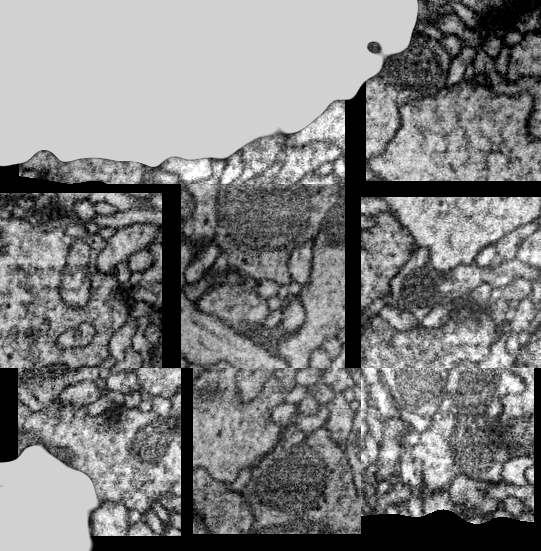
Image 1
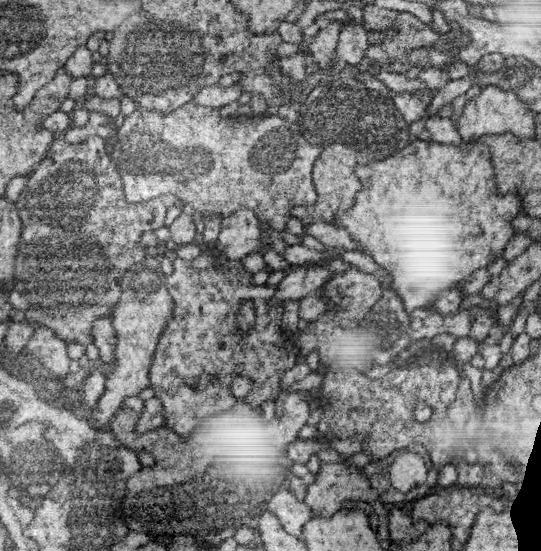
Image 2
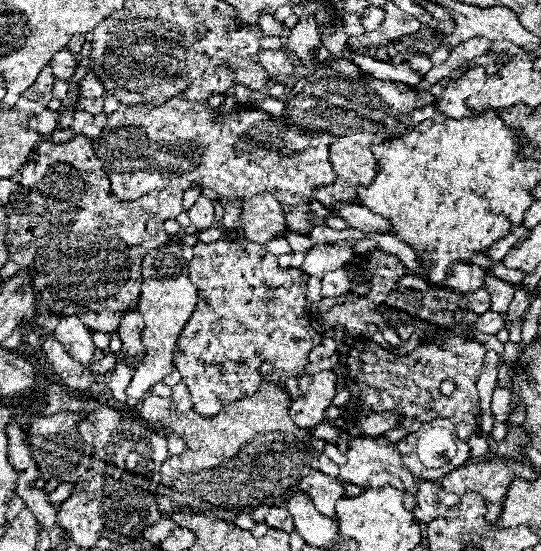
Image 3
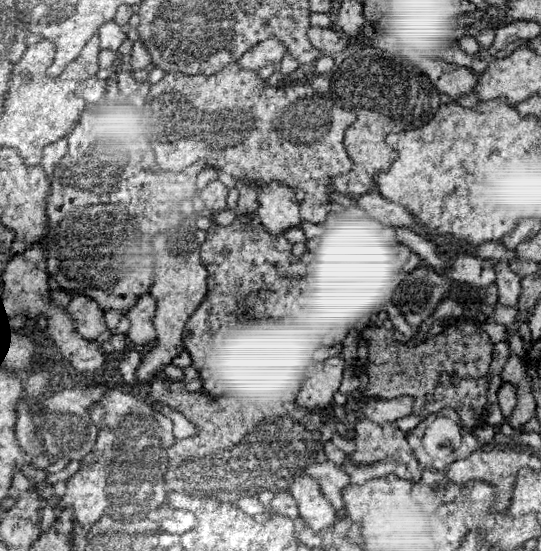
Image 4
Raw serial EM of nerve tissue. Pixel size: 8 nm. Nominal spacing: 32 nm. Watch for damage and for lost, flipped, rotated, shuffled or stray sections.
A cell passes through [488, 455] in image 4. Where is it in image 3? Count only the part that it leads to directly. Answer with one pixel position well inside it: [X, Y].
[491, 477]

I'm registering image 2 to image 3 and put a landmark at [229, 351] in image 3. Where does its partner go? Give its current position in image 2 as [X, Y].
[205, 368]

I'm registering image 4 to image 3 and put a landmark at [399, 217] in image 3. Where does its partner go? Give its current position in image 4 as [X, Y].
[411, 207]

